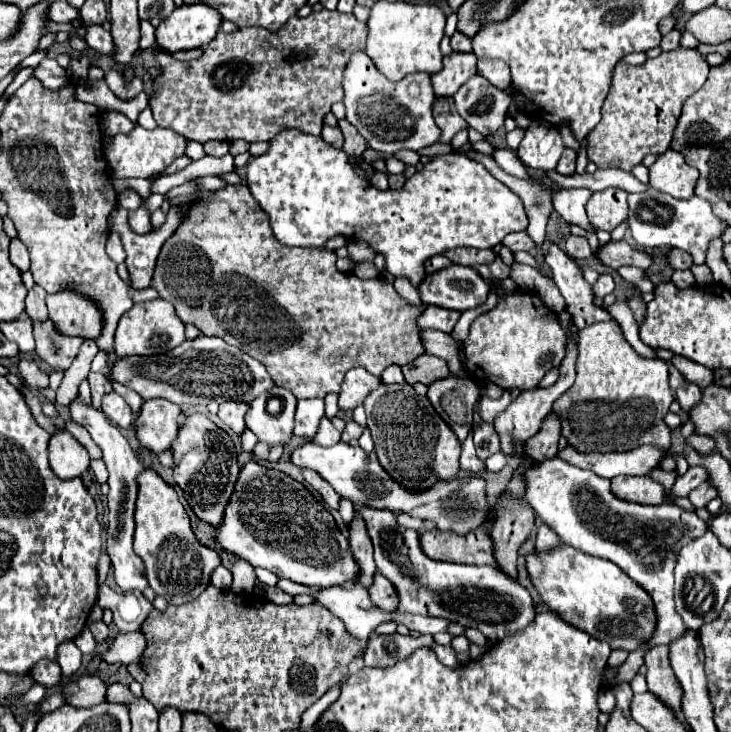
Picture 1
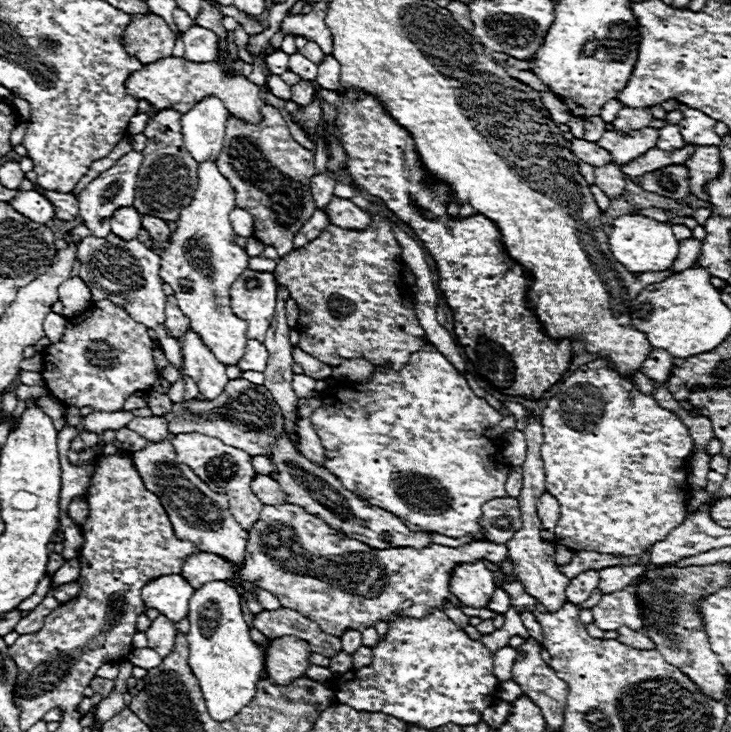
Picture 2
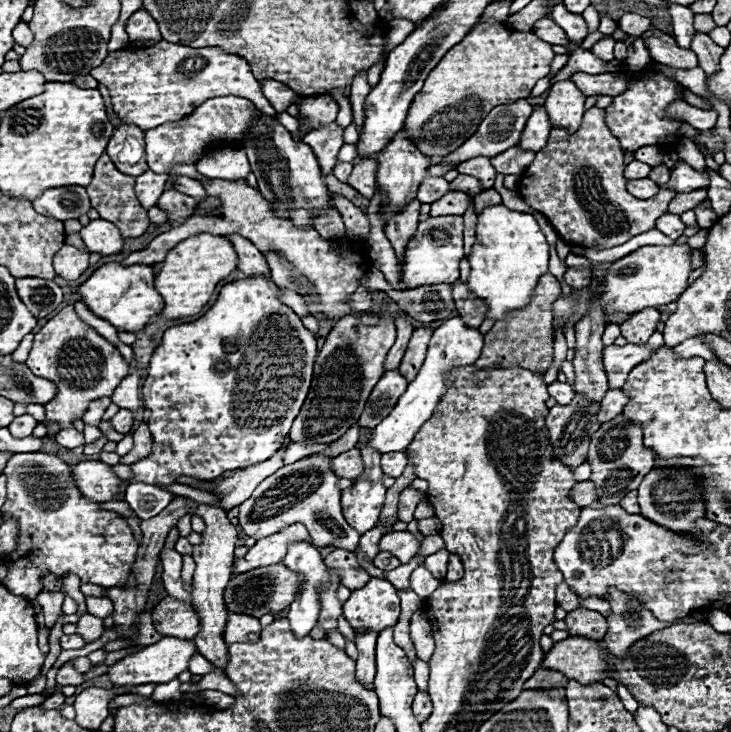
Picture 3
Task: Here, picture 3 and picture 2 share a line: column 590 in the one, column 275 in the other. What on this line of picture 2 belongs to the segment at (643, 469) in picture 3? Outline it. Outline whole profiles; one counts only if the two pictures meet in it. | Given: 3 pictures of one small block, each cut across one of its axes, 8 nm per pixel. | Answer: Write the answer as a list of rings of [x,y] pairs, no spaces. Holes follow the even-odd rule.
[[[286,434],[276,436],[276,442],[274,442],[268,458],[278,470],[274,480],[282,486],[282,492],[286,494],[288,504],[300,506],[306,512],[310,512],[312,516],[326,520],[326,524],[342,530],[346,536],[350,536],[354,540],[362,540],[362,542],[370,544],[372,548],[400,548],[400,546],[406,548],[406,546],[412,546],[412,548],[422,550],[428,544],[432,544],[430,534],[412,532],[394,514],[390,514],[382,508],[374,508],[372,504],[366,504],[366,500],[360,500],[354,492],[348,492],[346,488],[342,488],[340,480],[334,474],[330,474],[324,466],[308,460],[302,452],[298,452]]]

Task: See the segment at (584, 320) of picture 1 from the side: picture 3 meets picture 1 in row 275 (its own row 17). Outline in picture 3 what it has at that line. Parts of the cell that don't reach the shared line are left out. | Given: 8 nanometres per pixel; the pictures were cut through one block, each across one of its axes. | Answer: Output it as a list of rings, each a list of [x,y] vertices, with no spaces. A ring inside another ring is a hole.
[[[562,2],[552,6],[552,20],[568,34],[568,38],[574,42],[574,48],[578,48],[582,44],[582,40],[588,34],[588,26],[584,22],[584,18],[580,14],[572,14],[566,12],[566,6]]]

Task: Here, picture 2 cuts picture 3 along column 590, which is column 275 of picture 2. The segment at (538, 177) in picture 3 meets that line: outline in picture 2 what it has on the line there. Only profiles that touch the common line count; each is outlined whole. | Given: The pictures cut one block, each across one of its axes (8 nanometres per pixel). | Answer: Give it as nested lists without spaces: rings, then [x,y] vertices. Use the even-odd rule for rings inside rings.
[[[270,104],[262,106],[262,122],[246,124],[238,118],[228,118],[224,146],[218,158],[222,176],[236,192],[236,204],[254,216],[254,236],[266,246],[274,246],[280,256],[292,250],[292,240],[302,224],[316,210],[310,196],[310,176],[314,176],[314,152],[300,146],[288,130],[280,110]],[[244,204],[262,206],[244,206]]]

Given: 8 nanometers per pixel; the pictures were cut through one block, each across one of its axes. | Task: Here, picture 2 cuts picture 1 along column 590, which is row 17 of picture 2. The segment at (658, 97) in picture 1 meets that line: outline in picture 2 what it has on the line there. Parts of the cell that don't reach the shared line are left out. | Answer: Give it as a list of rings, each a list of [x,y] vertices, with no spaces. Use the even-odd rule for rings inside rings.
[[[132,14],[130,24],[122,32],[124,50],[142,64],[172,56],[176,36],[164,18],[156,14]]]

